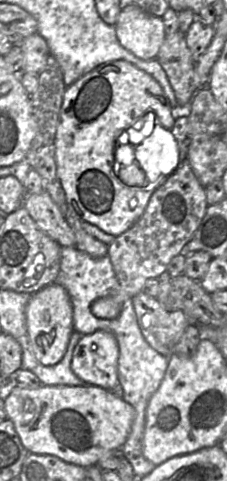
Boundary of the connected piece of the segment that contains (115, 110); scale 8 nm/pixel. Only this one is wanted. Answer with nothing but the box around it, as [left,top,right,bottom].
[55,60,186,237]

